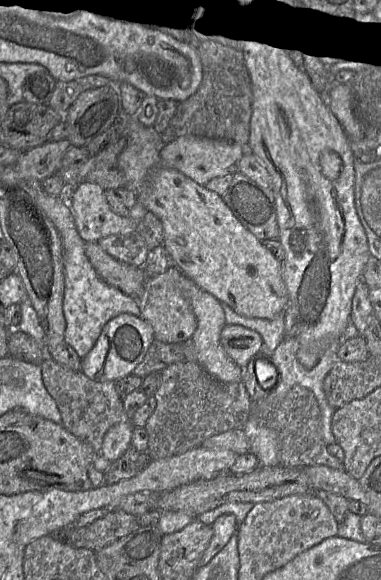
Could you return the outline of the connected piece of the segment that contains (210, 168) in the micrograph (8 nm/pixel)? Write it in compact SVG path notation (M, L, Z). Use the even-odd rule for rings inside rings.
M184 135L163 146L160 151L160 162L163 167L175 169L197 184L205 186L214 178L234 172L236 164L246 151L246 146L233 142L195 135Z

